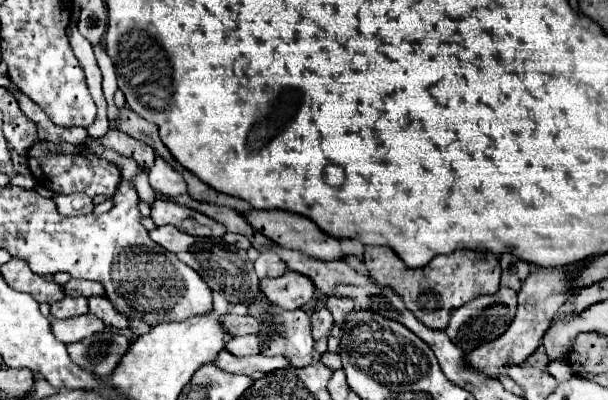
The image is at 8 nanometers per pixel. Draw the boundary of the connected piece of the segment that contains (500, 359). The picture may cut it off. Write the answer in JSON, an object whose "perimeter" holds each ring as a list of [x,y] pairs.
{"perimeter":[[[540,267],[538,271],[530,273],[530,277],[522,285],[522,291],[518,293],[518,311],[516,311],[516,319],[508,327],[508,333],[504,333],[500,339],[496,339],[492,343],[480,345],[474,351],[466,353],[464,361],[468,361],[468,365],[472,365],[472,369],[480,369],[480,373],[488,373],[488,377],[492,377],[492,379],[502,377],[504,367],[508,367],[508,365],[522,365],[538,349],[542,335],[550,327],[554,315],[570,297],[572,297],[572,293],[568,291],[566,267],[558,267],[558,269]]]}

